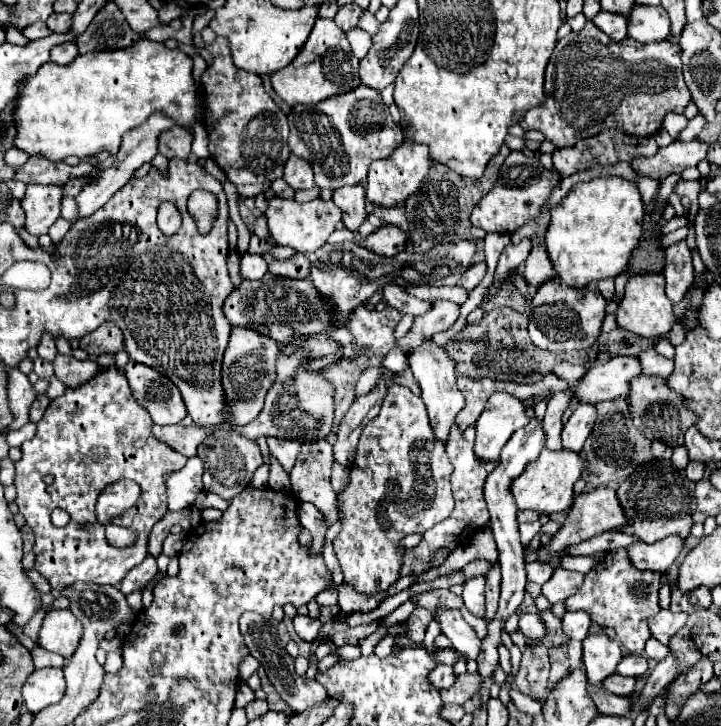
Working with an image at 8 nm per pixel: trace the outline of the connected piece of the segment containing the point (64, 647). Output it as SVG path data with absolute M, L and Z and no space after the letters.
M50 610L38 632L38 644L50 652L70 658L78 648L82 624L70 610Z

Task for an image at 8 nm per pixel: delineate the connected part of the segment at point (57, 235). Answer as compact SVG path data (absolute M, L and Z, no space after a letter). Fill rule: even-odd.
M58 218L58 222L50 228L50 232L48 232L48 236L52 238L52 242L56 242L56 244L60 244L62 242L62 238L66 236L66 232L70 230L70 222L66 222L66 220L62 220L62 218Z

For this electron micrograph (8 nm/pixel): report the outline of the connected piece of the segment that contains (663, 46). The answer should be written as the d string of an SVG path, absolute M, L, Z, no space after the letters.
M586 22L586 26L580 32L570 32L568 36L558 40L546 68L544 92L546 92L546 102L526 112L520 124L526 130L544 132L546 140L554 142L558 148L574 146L578 140L584 140L586 136L594 136L610 128L632 136L654 136L660 130L662 118L668 112L682 114L684 108L692 102L690 90L686 88L682 74L678 44L670 40L640 44L630 38L622 42L614 42L592 22Z

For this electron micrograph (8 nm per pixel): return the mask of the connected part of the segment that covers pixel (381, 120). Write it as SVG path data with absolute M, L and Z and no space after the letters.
M364 84L354 88L354 92L344 92L342 96L330 96L330 100L322 100L322 104L294 106L288 114L288 124L290 124L290 136L288 136L290 150L312 164L316 184L328 190L336 190L346 184L362 184L368 176L370 164L374 160L390 156L394 148L398 148L404 142L402 130L392 120L388 106L382 102L380 92L366 88Z

